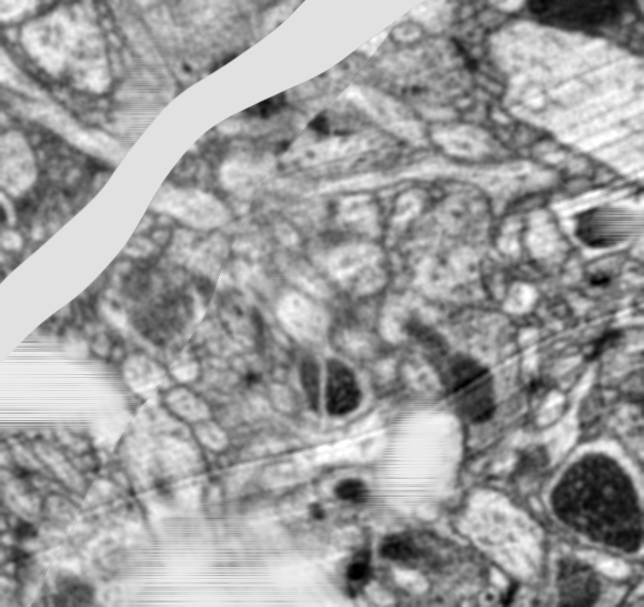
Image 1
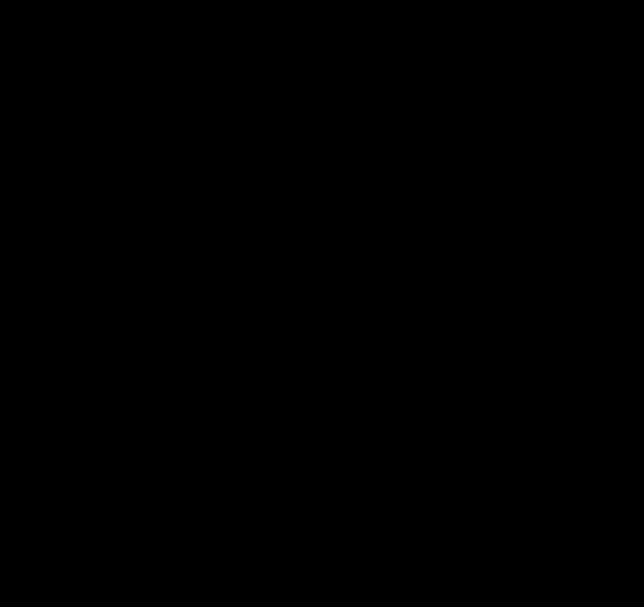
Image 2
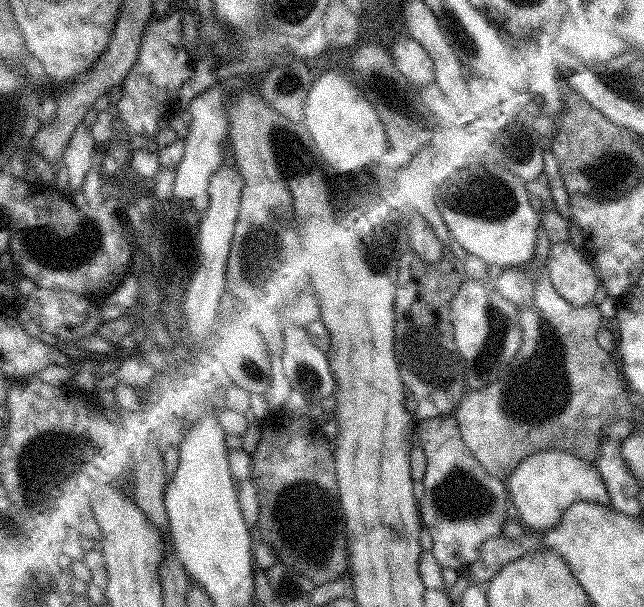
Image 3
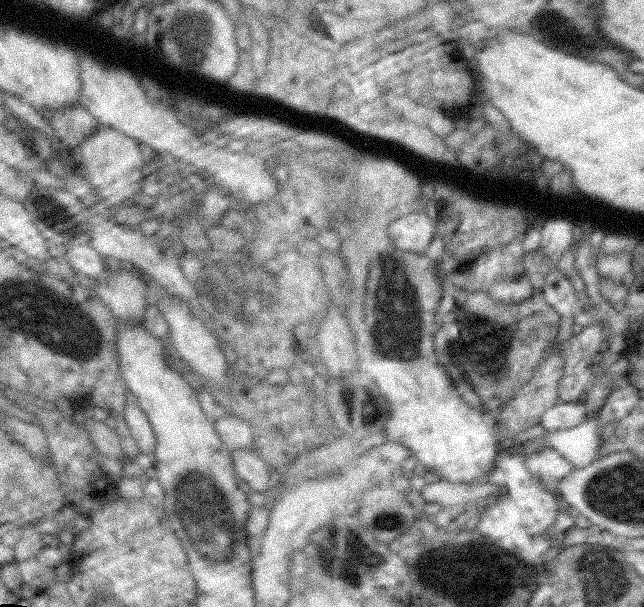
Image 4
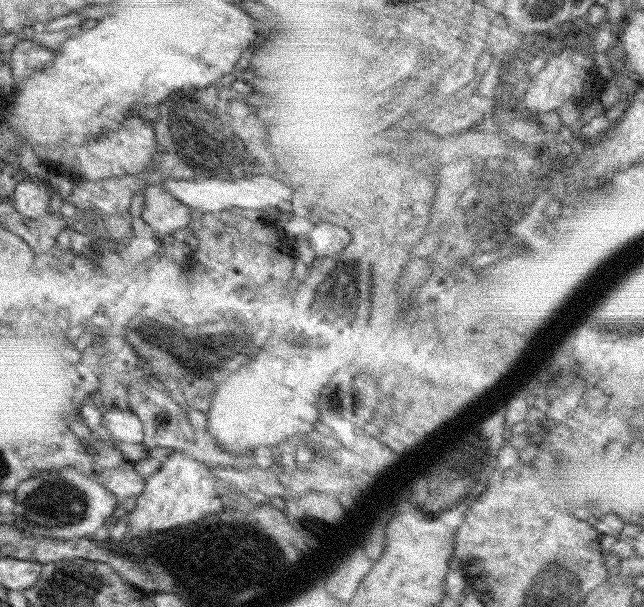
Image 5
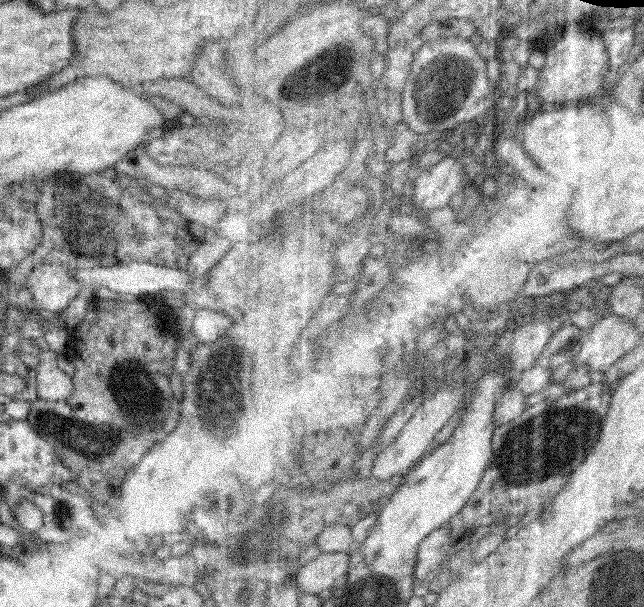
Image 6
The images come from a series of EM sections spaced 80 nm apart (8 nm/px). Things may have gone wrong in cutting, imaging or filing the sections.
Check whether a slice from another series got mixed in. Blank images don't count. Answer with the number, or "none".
3

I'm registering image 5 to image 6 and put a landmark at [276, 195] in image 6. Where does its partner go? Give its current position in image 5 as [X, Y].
[388, 103]

